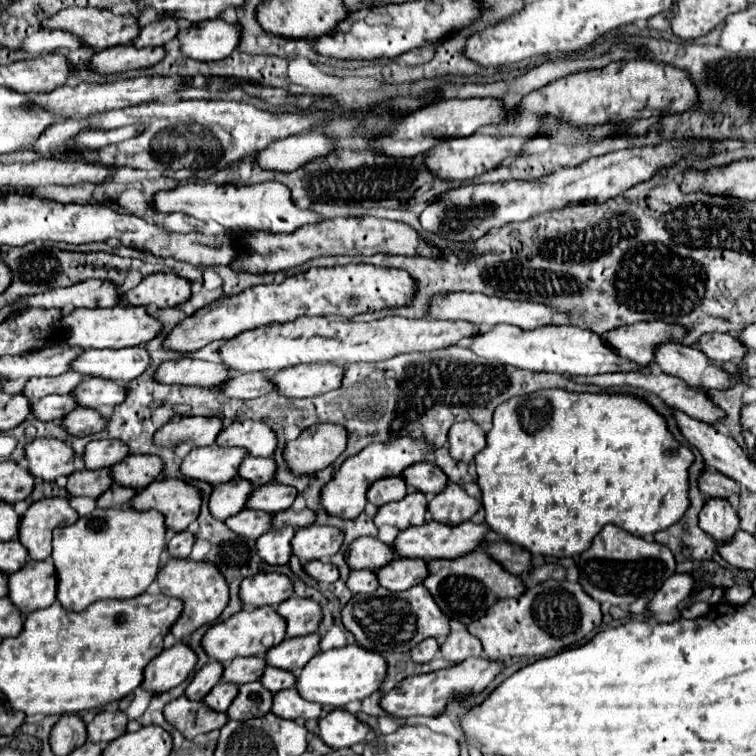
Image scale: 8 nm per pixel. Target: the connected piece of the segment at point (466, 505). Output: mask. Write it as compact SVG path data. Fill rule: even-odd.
M449 482L447 488L435 494L427 504L429 518L441 524L467 522L479 508L481 508L481 502L477 502L459 484L453 484L453 482Z

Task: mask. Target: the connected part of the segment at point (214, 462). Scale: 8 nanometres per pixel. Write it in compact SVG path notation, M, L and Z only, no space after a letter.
M217 444L193 448L183 458L179 470L189 480L203 480L217 486L237 476L237 464L245 454L243 448L219 448Z

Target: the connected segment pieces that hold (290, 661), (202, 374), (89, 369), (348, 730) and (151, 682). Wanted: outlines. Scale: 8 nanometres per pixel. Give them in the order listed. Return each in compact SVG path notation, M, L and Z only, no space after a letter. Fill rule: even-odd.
M319 634L285 638L281 644L277 644L275 648L271 648L265 654L265 662L267 662L267 666L281 668L281 670L287 670L293 676L297 676L301 672L303 664L307 664L307 660L311 660L311 656L319 654L319 640L321 640Z
M179 358L163 362L153 378L161 384L179 384L179 386L215 386L219 380L227 380L227 368L215 362L201 362L191 358Z
M143 346L119 350L87 350L71 362L73 372L115 382L129 382L139 376L147 366L149 354Z
M335 708L319 718L319 738L331 748L347 748L359 744L369 734L369 726L359 722L351 712Z
M177 642L169 650L163 650L155 660L151 660L151 664L147 664L141 688L159 696L179 686L189 676L195 662L195 652L185 642Z

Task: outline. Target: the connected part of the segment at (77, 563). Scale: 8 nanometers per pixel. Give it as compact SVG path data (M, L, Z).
M129 506L93 510L89 516L79 518L75 524L55 528L53 532L53 566L57 572L57 600L69 612L81 612L101 598L135 598L147 590L159 570L159 556L165 550L165 524L163 514L155 510L137 512Z

